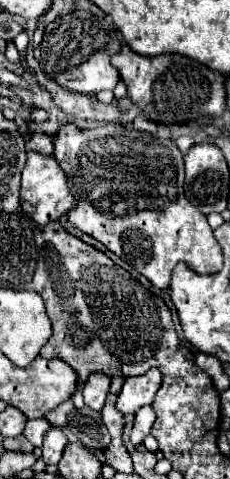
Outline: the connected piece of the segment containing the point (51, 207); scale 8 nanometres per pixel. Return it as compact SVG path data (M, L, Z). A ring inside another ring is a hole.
M35 151L27 153L27 165L23 169L23 179L21 179L21 207L25 213L31 215L31 219L39 225L47 225L51 221L61 219L61 215L69 213L77 201L67 189L67 179L59 163L51 155L41 155Z

